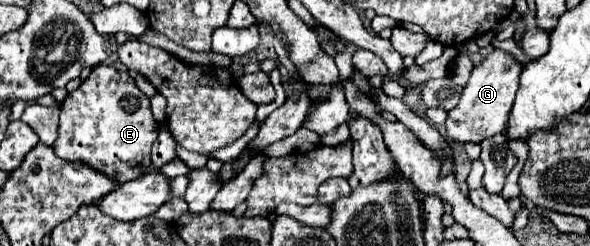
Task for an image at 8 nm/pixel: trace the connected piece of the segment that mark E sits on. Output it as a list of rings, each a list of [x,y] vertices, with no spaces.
[[[98,64],[80,88],[70,92],[62,102],[54,152],[62,160],[90,164],[122,184],[148,172],[150,150],[156,138],[158,124],[150,112],[150,100],[134,84],[134,78],[114,66]]]

